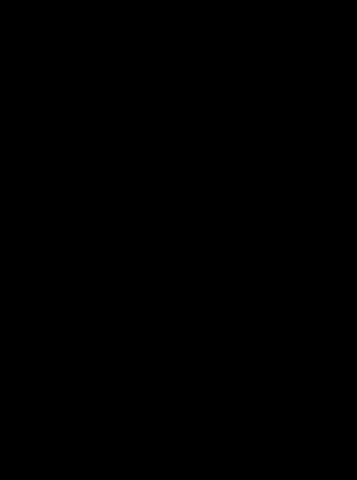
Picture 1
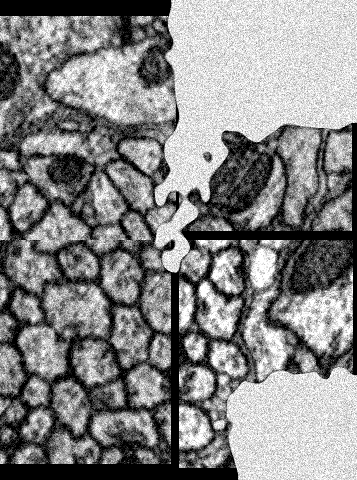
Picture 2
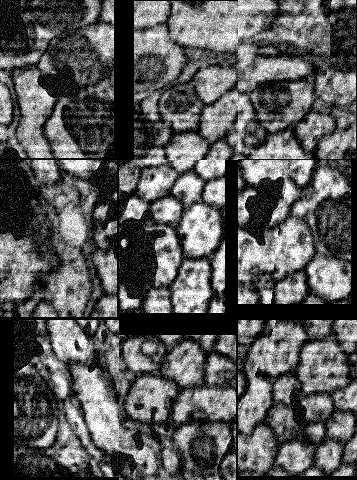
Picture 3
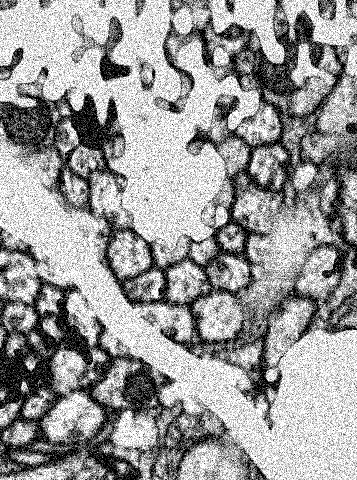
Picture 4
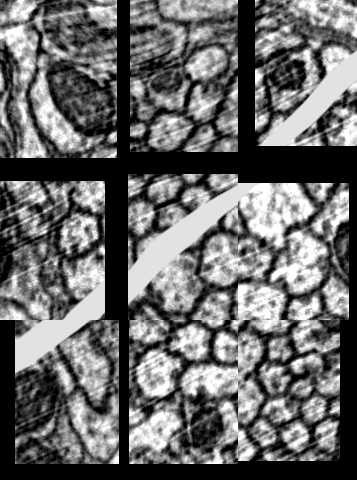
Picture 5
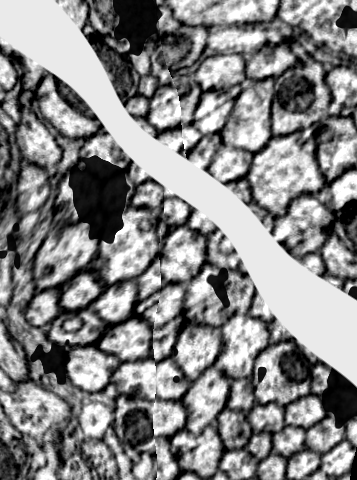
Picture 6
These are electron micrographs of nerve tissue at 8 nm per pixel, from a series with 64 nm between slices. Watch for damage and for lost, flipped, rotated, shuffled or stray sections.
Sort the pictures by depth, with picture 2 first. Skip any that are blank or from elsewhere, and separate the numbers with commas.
2, 3, 4, 5, 6

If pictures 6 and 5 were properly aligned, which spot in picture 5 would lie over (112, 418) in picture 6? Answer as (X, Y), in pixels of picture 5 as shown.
(179, 425)

